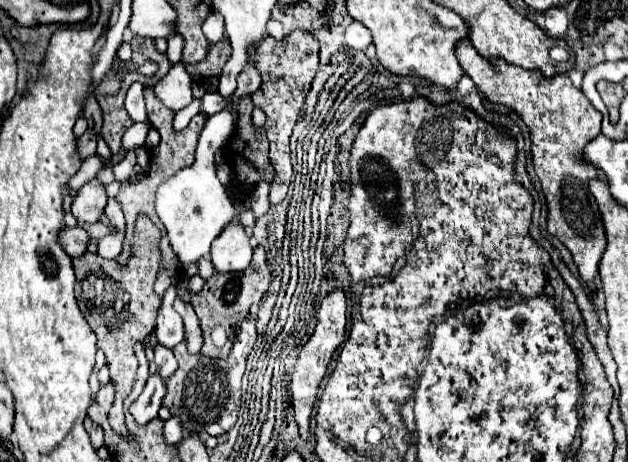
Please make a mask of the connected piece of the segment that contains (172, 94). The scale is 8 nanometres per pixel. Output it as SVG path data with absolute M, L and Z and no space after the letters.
M181 63L170 68L167 75L155 85L154 92L157 97L161 97L161 103L165 103L165 107L175 113L193 101L191 77Z

